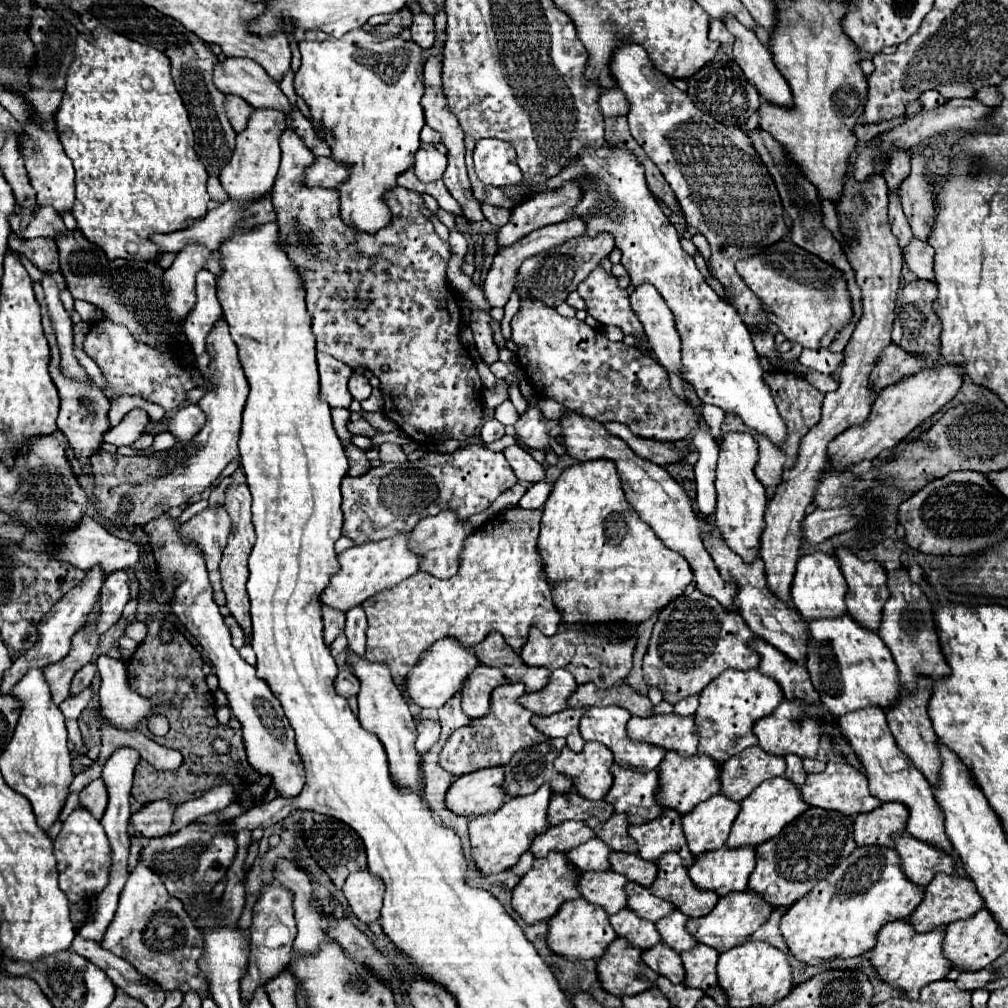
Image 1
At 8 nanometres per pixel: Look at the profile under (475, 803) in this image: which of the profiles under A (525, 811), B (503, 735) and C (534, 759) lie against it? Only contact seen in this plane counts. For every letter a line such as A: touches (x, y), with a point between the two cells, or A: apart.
A: touches (491, 811)
B: touches (480, 768)
C: touches (503, 781)

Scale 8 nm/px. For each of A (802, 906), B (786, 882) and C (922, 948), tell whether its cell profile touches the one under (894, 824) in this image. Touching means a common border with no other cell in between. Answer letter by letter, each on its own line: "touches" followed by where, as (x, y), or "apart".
A: touches (876, 844)
B: touches (853, 833)
C: apart

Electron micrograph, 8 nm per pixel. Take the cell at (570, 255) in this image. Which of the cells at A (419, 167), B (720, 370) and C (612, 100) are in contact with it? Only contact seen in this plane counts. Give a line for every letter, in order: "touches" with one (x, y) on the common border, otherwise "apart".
A: apart
B: touches (603, 232)
C: apart

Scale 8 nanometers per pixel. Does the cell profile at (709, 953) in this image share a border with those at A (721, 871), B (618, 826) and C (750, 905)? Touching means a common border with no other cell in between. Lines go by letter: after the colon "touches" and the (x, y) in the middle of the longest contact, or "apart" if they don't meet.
A: apart
B: apart
C: touches (709, 945)

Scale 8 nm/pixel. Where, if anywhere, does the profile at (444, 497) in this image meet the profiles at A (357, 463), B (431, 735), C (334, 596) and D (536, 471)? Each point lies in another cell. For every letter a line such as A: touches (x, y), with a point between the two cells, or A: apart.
A: touches (359, 475)
B: apart
C: touches (383, 539)
D: touches (510, 465)

